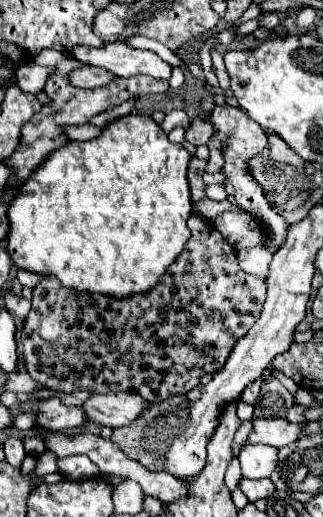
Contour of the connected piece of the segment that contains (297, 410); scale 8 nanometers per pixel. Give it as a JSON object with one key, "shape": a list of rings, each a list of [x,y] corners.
{"shape":[[[295,403],[295,405],[287,411],[285,419],[287,419],[289,423],[307,423],[307,419],[305,419],[305,411],[307,411],[307,407]]]}

